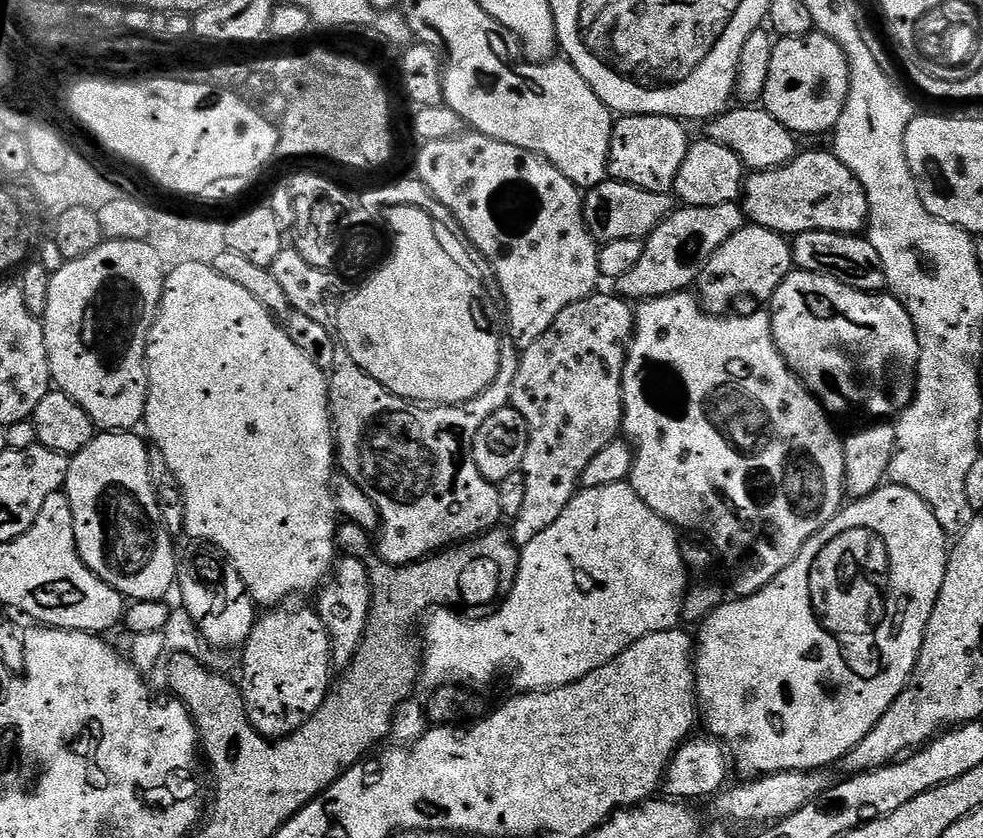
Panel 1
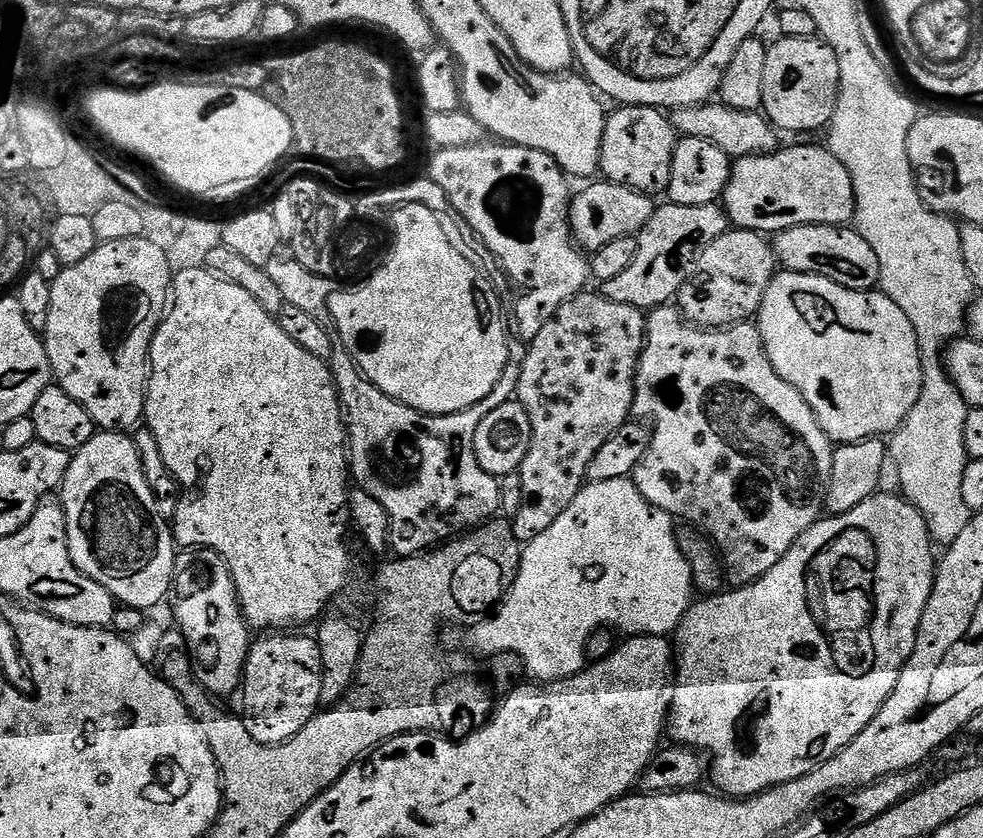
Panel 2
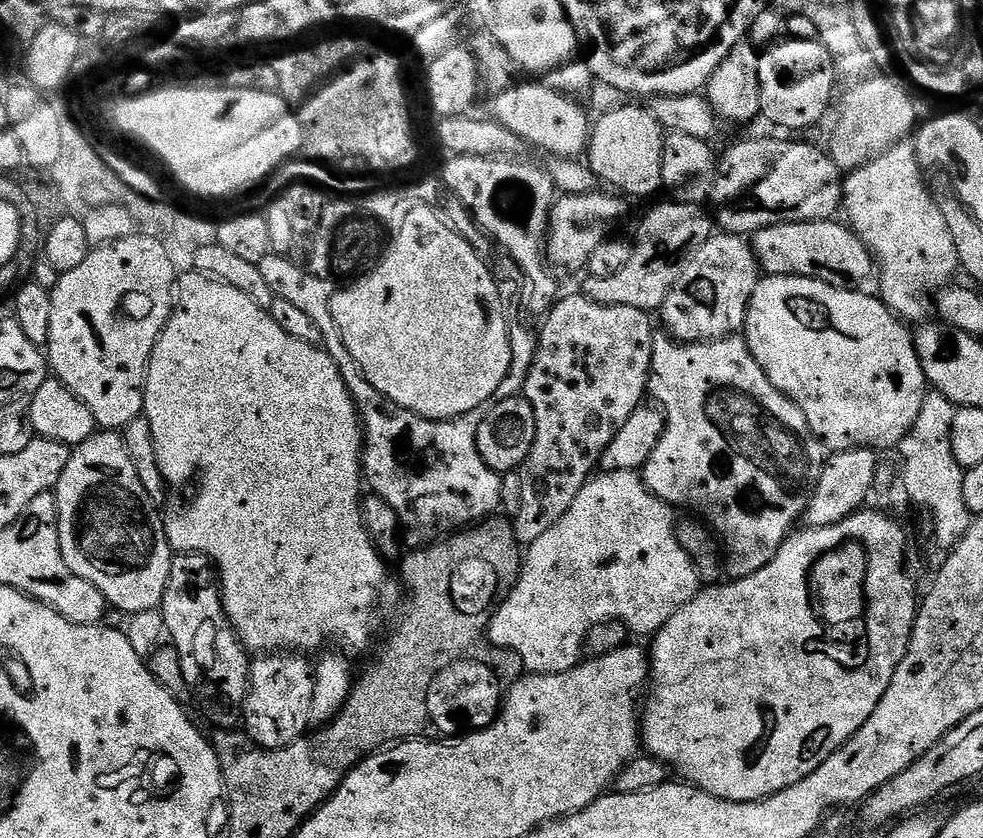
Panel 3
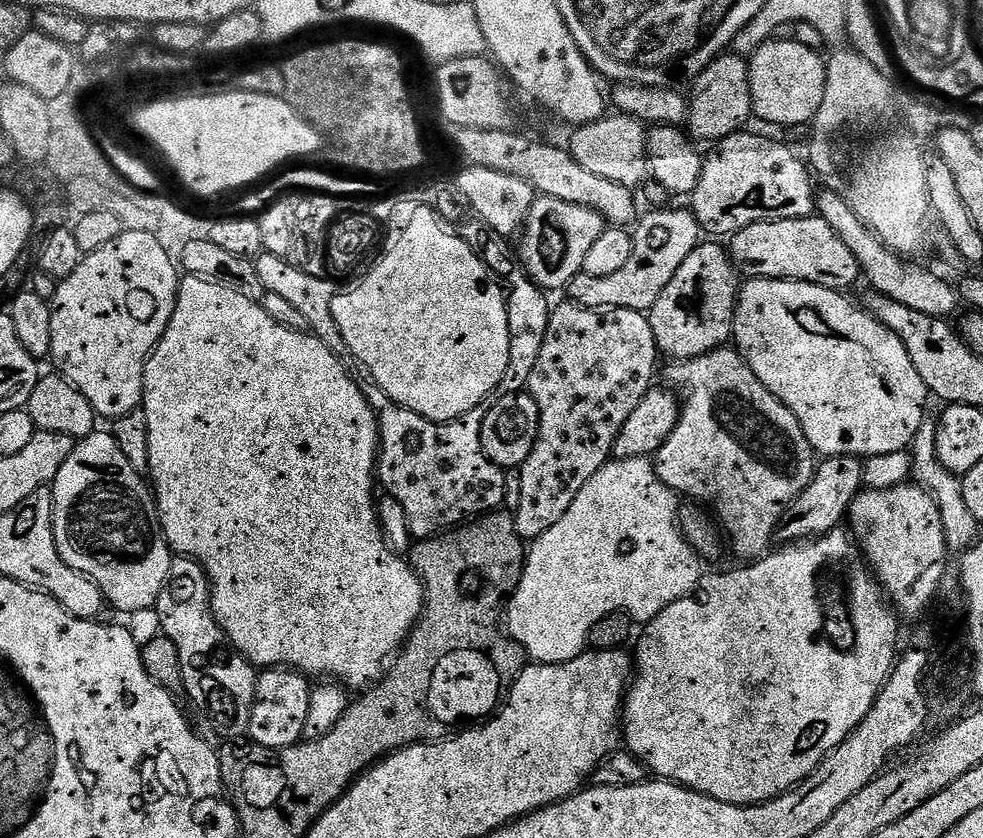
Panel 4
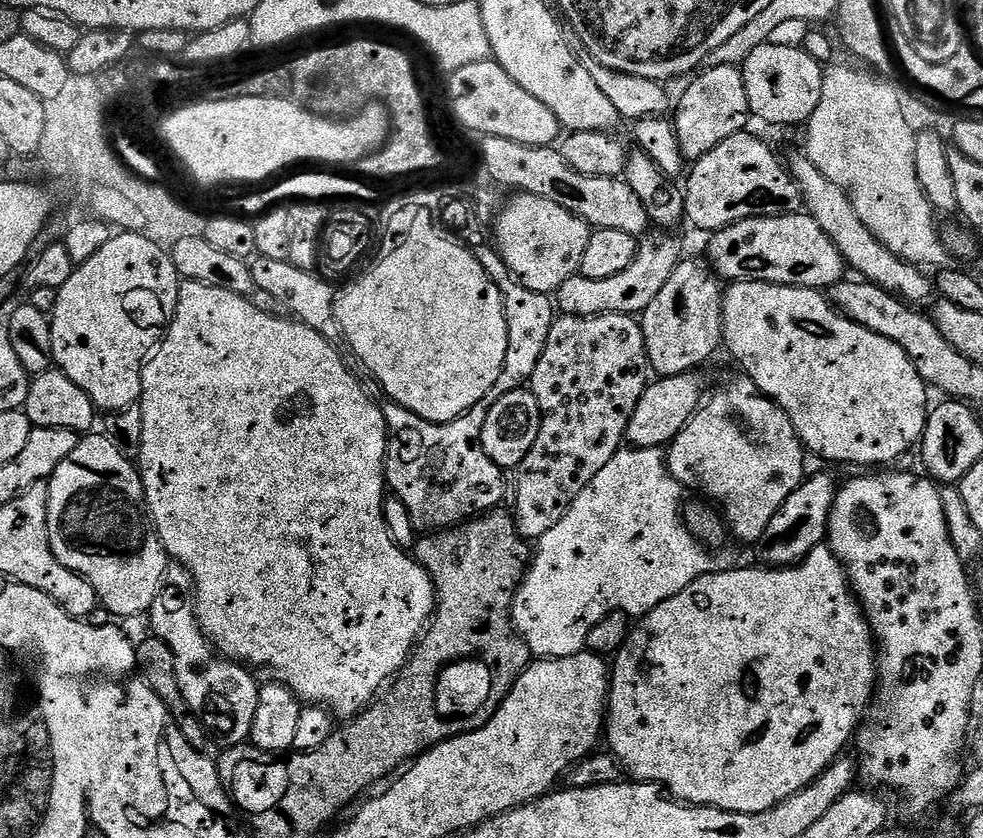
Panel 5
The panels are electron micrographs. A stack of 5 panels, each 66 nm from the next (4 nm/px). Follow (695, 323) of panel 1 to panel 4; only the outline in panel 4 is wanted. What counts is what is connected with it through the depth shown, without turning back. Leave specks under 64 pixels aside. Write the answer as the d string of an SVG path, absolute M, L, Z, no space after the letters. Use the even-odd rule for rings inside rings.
M735 347L716 348L713 352L694 357L692 360L681 360L671 366L673 368L668 372L669 382L667 381L667 383L677 393L684 392L684 396L682 395L680 421L674 426L670 438L666 438L666 442L654 456L658 478L666 487L671 488L681 497L711 510L730 541L731 551L733 548L744 559L741 561L755 561L757 558L763 557L773 547L776 528L780 524L781 518L788 513L788 507L811 486L818 467L818 454L810 446L806 434L802 434L802 426L798 426L798 418L794 418L794 414L790 414L788 407L778 398L774 398L774 394L770 394L770 390L766 390L766 386L762 386L762 382L758 382L754 370L750 370L750 366L740 357L740 353L736 351Z

